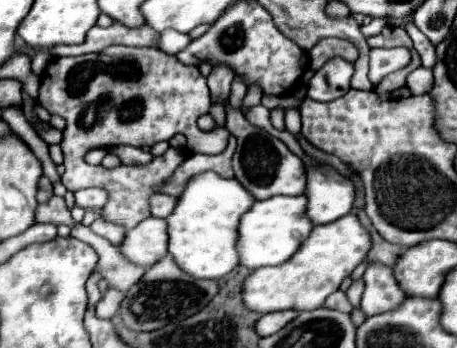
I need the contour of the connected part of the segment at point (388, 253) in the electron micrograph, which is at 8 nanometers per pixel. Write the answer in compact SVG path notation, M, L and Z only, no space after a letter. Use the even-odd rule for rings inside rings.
M358 210L358 218L360 218L360 222L366 224L370 236L372 236L372 242L374 242L372 250L368 252L366 262L380 262L380 264L386 264L386 266L394 266L396 260L400 258L400 254L402 254L406 248L402 248L402 246L398 246L398 244L386 242L386 240L376 232L376 228L372 228L372 222L368 220L368 216L366 216L362 210Z

